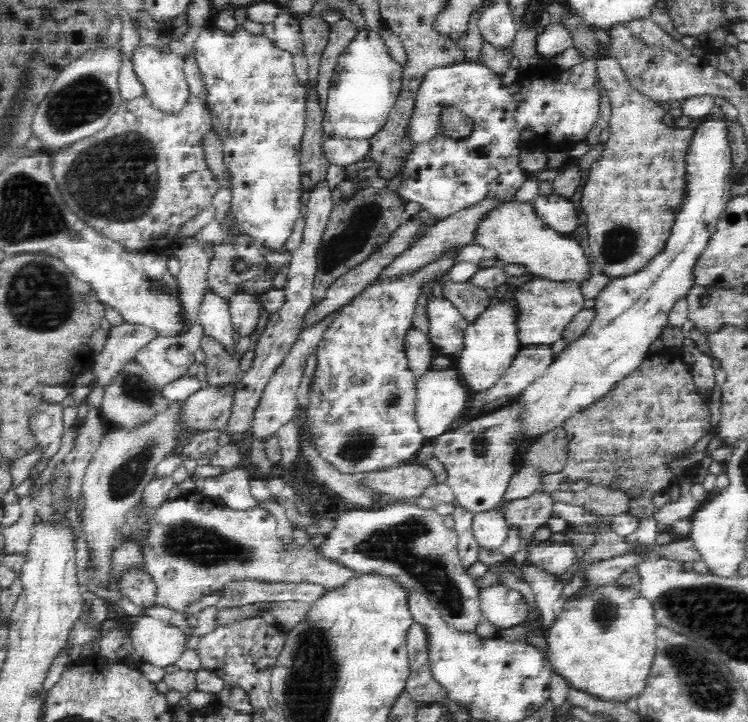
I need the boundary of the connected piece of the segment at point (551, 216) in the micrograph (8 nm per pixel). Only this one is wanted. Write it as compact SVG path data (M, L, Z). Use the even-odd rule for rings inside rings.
M557 193L536 196L531 201L538 219L556 232L573 236L572 232L580 226L579 210L574 208L572 200Z

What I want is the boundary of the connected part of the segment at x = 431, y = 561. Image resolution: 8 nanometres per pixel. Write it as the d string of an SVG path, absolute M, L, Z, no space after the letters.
M390 500L379 508L350 507L349 511L336 518L334 527L326 533L324 544L317 546L315 553L334 564L344 565L355 573L394 575L394 579L409 591L426 596L448 623L448 627L468 632L474 631L482 620L482 611L477 596L479 586L460 562L458 539L454 529L445 525L443 516L438 516L432 509L422 509L414 501Z

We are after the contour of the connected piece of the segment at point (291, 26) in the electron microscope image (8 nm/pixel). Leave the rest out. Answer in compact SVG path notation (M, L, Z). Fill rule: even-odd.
M280 8L274 20L263 24L263 35L270 37L275 45L293 55L302 52L298 19L293 18L286 9Z

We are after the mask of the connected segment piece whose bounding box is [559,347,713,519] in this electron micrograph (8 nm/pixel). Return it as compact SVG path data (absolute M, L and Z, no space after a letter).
M665 348L661 353L651 354L643 360L635 372L614 384L614 388L606 392L598 402L566 420L562 428L569 445L569 456L565 468L559 474L572 482L580 477L588 477L589 484L602 486L614 481L618 483L618 490L625 493L629 488L640 485L644 494L629 500L628 512L638 519L652 517L656 510L652 496L656 492L668 491L672 478L676 476L667 465L674 461L674 456L677 456L677 460L684 459L693 444L712 432L710 415L708 404L696 392L685 351L681 348Z

